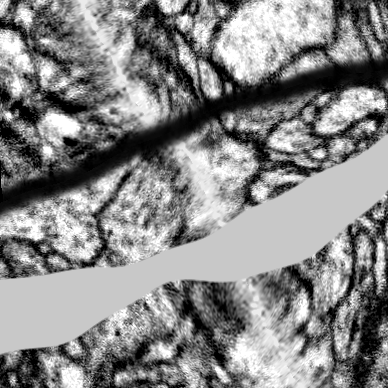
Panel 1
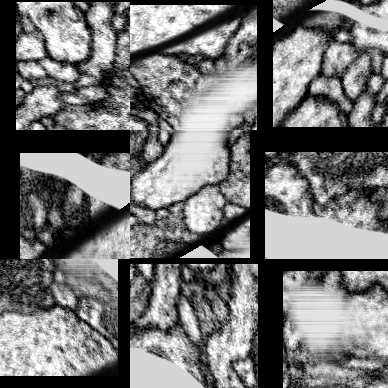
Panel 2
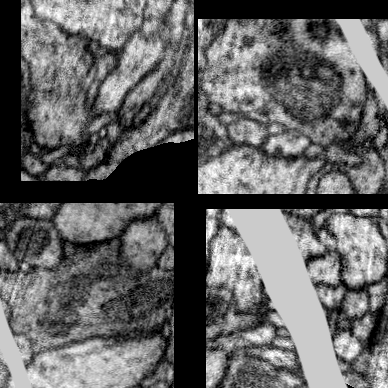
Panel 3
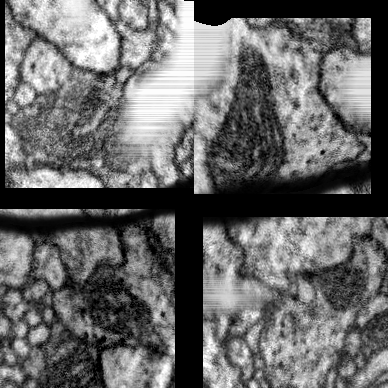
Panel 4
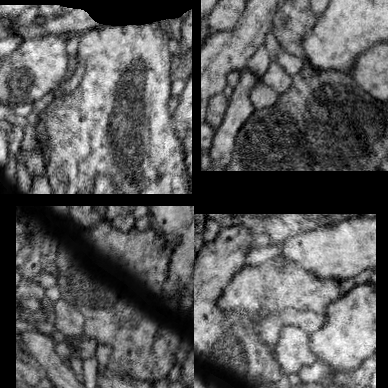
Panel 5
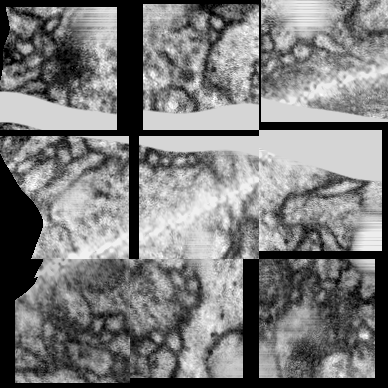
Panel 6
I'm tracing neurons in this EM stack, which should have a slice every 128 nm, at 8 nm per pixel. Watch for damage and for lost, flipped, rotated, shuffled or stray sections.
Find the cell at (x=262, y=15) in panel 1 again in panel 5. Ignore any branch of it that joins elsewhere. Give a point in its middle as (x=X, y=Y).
(x=372, y=2)

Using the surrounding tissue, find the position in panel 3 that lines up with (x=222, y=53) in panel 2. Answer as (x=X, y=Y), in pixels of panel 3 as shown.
(x=113, y=54)

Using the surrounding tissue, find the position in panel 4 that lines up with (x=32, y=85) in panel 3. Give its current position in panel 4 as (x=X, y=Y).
(x=344, y=336)

